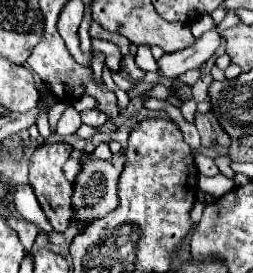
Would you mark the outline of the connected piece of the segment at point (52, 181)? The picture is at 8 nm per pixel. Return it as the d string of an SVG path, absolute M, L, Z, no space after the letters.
M66 142L58 144L42 144L30 158L30 186L34 188L34 194L38 202L42 204L44 214L48 216L50 224L54 226L54 232L64 232L72 220L74 220L74 208L70 202L70 194L74 192L74 184L66 180L64 176L64 162L70 158L72 146Z

